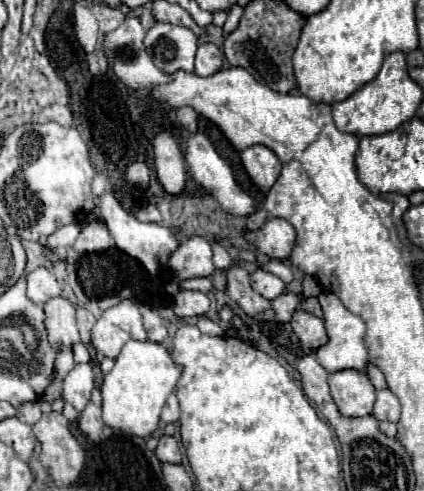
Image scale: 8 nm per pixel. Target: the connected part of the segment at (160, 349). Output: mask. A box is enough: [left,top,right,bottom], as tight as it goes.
[102,340,182,436]

